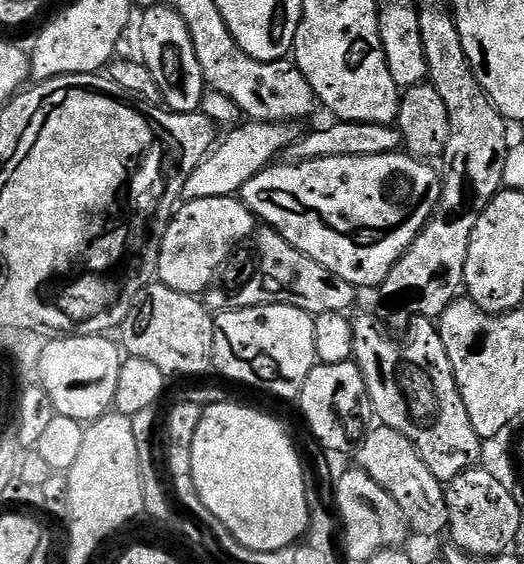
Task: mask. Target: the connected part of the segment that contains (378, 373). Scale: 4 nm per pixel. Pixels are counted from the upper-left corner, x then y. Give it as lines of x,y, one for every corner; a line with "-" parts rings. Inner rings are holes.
369,316
353,320
353,360
365,379
372,415
378,416
384,427
399,430
407,437
437,480
453,480
480,461
482,439
475,434
471,418
467,418
467,406
463,406
451,358
447,358
439,338
404,348
393,341
396,339
392,335
381,336
382,329
374,317
373,320

